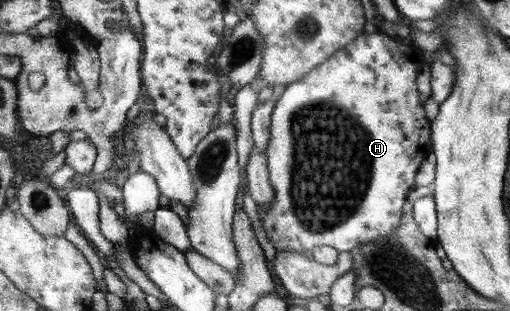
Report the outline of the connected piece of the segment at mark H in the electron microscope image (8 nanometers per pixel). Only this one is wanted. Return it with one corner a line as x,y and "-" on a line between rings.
380,30
373,33
362,31
346,47
339,49
322,64
311,69
304,77
301,77
301,80
294,81
286,87
286,91
280,95
280,99
273,107
270,139
264,150
269,182
275,196
271,204
267,205
267,210
258,211
261,215
262,227
274,247
309,254
314,247
328,245
339,252
349,252
359,245
376,241
379,237
390,236
400,226
403,205
406,203
408,194
416,187
414,176
432,148
431,121
424,112
417,85
419,67
427,63
423,51
414,43
398,40
394,35
388,37

